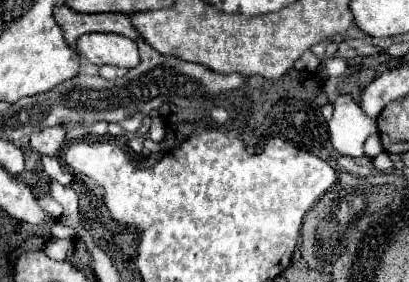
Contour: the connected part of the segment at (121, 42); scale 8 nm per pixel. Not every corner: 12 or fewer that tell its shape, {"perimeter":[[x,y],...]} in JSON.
{"perimeter":[[85,34],[77,52],[97,66],[135,68],[137,42],[117,34]]}

